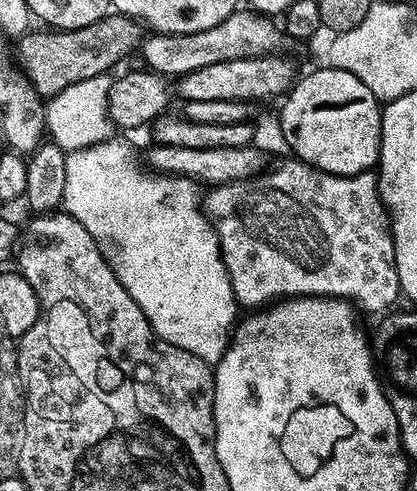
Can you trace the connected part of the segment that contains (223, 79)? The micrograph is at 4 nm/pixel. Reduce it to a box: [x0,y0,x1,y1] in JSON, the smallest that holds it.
[180,56,295,102]

